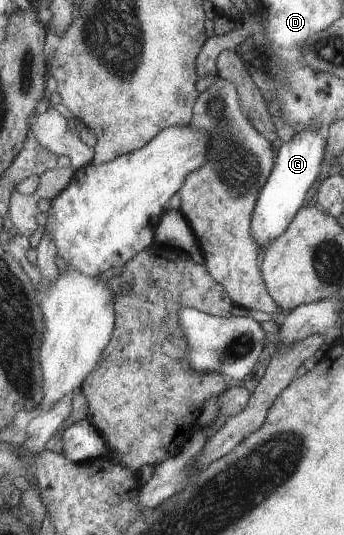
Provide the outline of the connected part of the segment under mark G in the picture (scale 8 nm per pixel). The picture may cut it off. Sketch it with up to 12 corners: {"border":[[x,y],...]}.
{"border":[[295,131],[253,208],[258,248],[289,226],[318,178],[326,139]]}

